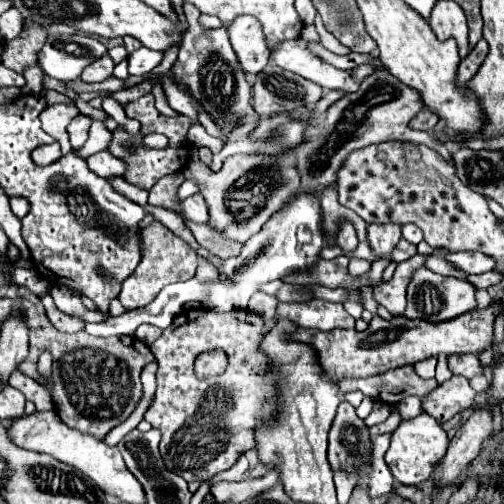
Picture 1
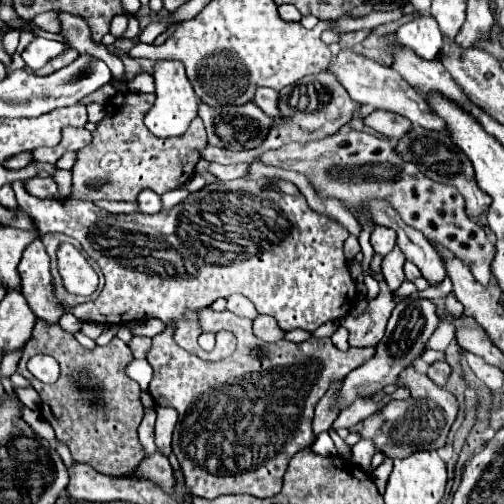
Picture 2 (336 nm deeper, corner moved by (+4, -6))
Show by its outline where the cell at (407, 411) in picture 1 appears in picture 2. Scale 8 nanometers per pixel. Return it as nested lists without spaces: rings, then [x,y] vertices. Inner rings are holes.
[[[360,439],[354,447],[352,447],[352,453],[354,453],[354,457],[352,457],[352,461],[358,465],[358,467],[362,467],[362,469],[366,469],[368,471],[368,461],[372,459],[372,451],[374,451],[374,441],[372,439]]]

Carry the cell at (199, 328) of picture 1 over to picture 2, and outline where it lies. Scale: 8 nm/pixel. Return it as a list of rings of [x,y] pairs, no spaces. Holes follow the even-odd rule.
[[[204,307],[202,311],[198,311],[198,323],[202,331],[232,331],[238,337],[236,351],[218,363],[202,361],[200,357],[186,353],[178,347],[178,343],[174,343],[174,327],[166,323],[166,329],[152,337],[152,349],[148,353],[148,363],[154,369],[154,377],[148,387],[152,399],[160,407],[174,407],[180,415],[172,437],[172,451],[180,461],[186,487],[190,487],[194,495],[206,499],[228,493],[272,497],[282,489],[282,475],[288,467],[288,461],[300,449],[312,445],[314,441],[312,417],[316,403],[322,399],[332,383],[344,379],[350,371],[368,361],[376,349],[350,347],[346,351],[340,351],[330,337],[312,337],[300,345],[282,339],[270,345],[266,341],[260,341],[252,333],[250,319],[238,317],[230,311],[218,313],[212,307]]]

